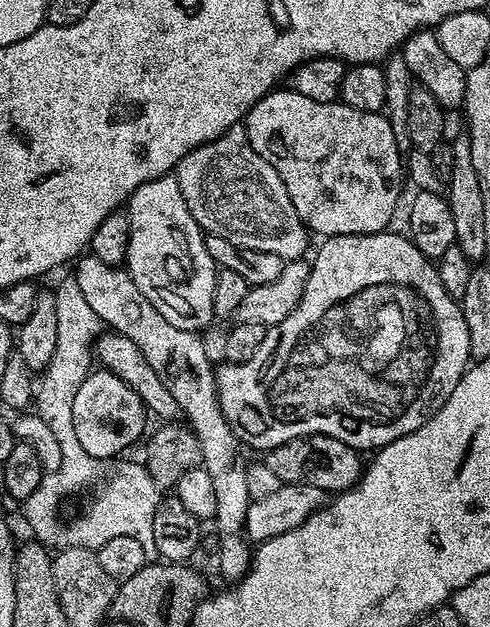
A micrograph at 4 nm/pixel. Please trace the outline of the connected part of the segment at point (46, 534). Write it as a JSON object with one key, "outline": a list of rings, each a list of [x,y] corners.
{"outline":[[[66,276],[66,279],[56,286],[54,295],[56,296],[56,352],[52,352],[52,360],[46,365],[42,376],[46,378],[37,379],[32,406],[56,435],[56,440],[60,444],[60,468],[44,474],[36,492],[21,503],[22,514],[26,517],[31,532],[34,533],[31,535],[47,548],[77,546],[83,539],[90,544],[101,544],[114,539],[115,536],[132,536],[132,540],[140,540],[140,544],[144,544],[147,559],[157,559],[156,540],[152,540],[152,516],[156,516],[160,488],[156,480],[152,480],[152,476],[147,474],[145,465],[141,461],[122,462],[103,480],[94,503],[82,518],[82,530],[74,522],[62,526],[61,520],[58,519],[58,505],[61,504],[62,498],[70,494],[70,478],[102,478],[106,474],[107,463],[84,452],[80,441],[76,440],[72,424],[72,402],[80,389],[81,382],[92,371],[90,362],[92,364],[95,339],[103,333],[104,324],[98,319],[88,300],[84,300],[84,295],[80,292],[80,284],[73,276]]]}

